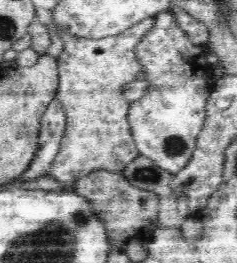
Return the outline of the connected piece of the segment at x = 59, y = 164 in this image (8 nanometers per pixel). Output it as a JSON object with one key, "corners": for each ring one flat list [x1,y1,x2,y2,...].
{"corners":[[151,16,117,35,98,40,71,36,54,22,46,25,55,30,65,43,57,58,56,96,67,113,66,127,59,152,48,170,48,175,61,182,62,188,71,188,78,178,96,170,121,173,140,155,128,121,131,102,124,99,122,92,124,86,133,82,142,71,140,60,136,57,137,44,141,44,141,38,154,27,154,22,155,17]]}

